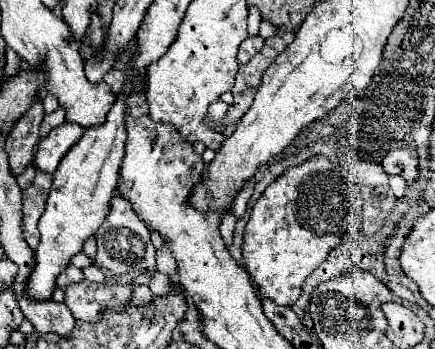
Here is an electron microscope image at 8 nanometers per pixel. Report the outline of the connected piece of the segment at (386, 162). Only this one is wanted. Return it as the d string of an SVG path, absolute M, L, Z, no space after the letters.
M390 149L380 157L380 165L390 175L402 175L408 183L418 177L416 149Z

